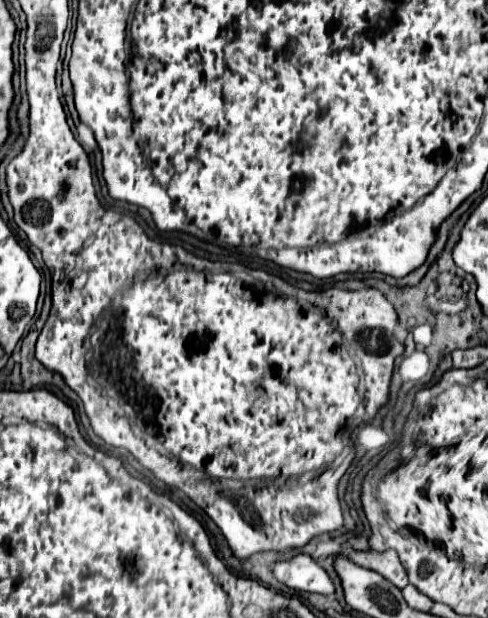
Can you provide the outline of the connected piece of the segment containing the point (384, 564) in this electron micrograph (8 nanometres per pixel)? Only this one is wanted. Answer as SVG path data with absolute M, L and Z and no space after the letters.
M347 549L347 557L361 567L377 571L379 575L383 575L387 581L391 581L399 589L403 589L409 583L405 569L401 567L401 561L397 559L397 553L393 549L387 549L383 553L371 551L371 549L367 549L367 551Z

